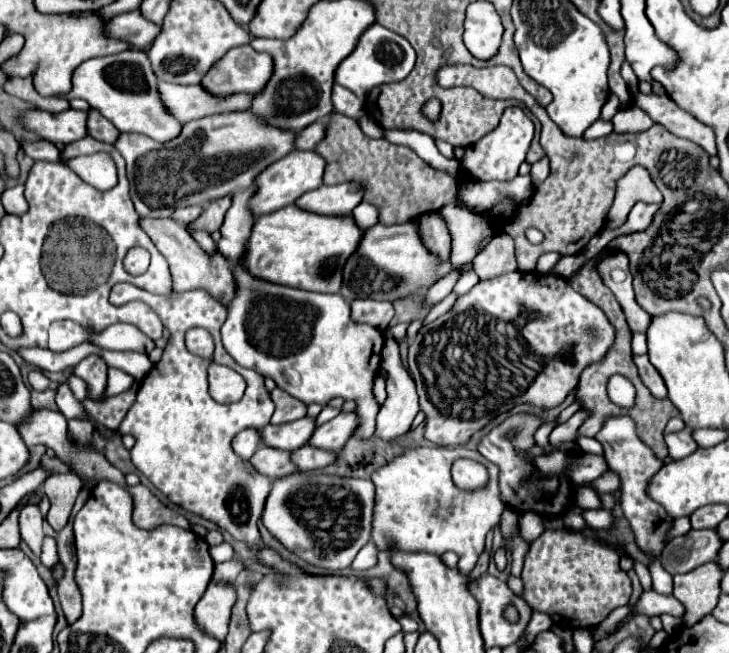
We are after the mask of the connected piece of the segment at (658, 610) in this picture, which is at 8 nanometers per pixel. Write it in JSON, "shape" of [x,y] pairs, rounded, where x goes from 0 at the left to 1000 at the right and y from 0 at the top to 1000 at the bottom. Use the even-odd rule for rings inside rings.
{"shape":[[[886,904],[886,907],[881,907],[881,913],[872,922],[870,934],[849,956],[848,963],[872,940],[886,940],[886,943],[919,940],[919,943],[938,946],[938,928],[925,913],[908,913],[908,910],[897,907],[897,904]]]}

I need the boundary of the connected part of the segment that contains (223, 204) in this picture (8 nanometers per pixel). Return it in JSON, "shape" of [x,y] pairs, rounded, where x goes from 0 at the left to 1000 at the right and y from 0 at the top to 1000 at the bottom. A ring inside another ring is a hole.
{"shape":[[[305,300],[302,306],[291,306],[283,312],[283,319],[277,322],[277,328],[258,343],[258,352],[261,355],[272,355],[272,352],[280,352],[285,358],[296,355],[302,346],[305,346],[305,337],[307,337],[307,328],[310,322],[316,319],[318,312],[318,300]]]}

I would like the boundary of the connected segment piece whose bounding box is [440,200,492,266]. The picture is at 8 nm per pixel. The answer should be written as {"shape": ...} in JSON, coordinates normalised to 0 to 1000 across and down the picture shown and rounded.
{"shape":[[[631,306],[609,315],[604,322],[604,328],[609,331],[617,358],[620,358],[620,395],[617,401],[623,407],[634,407],[639,401],[647,401],[653,386],[656,371],[669,361],[669,355],[675,355],[675,349],[669,349],[669,343],[661,340],[658,331],[642,325],[642,319],[636,319],[636,312],[631,312]]]}

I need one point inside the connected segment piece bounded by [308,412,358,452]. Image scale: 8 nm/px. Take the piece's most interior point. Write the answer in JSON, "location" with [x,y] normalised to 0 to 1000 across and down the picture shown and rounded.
{"location":[454,668]}

